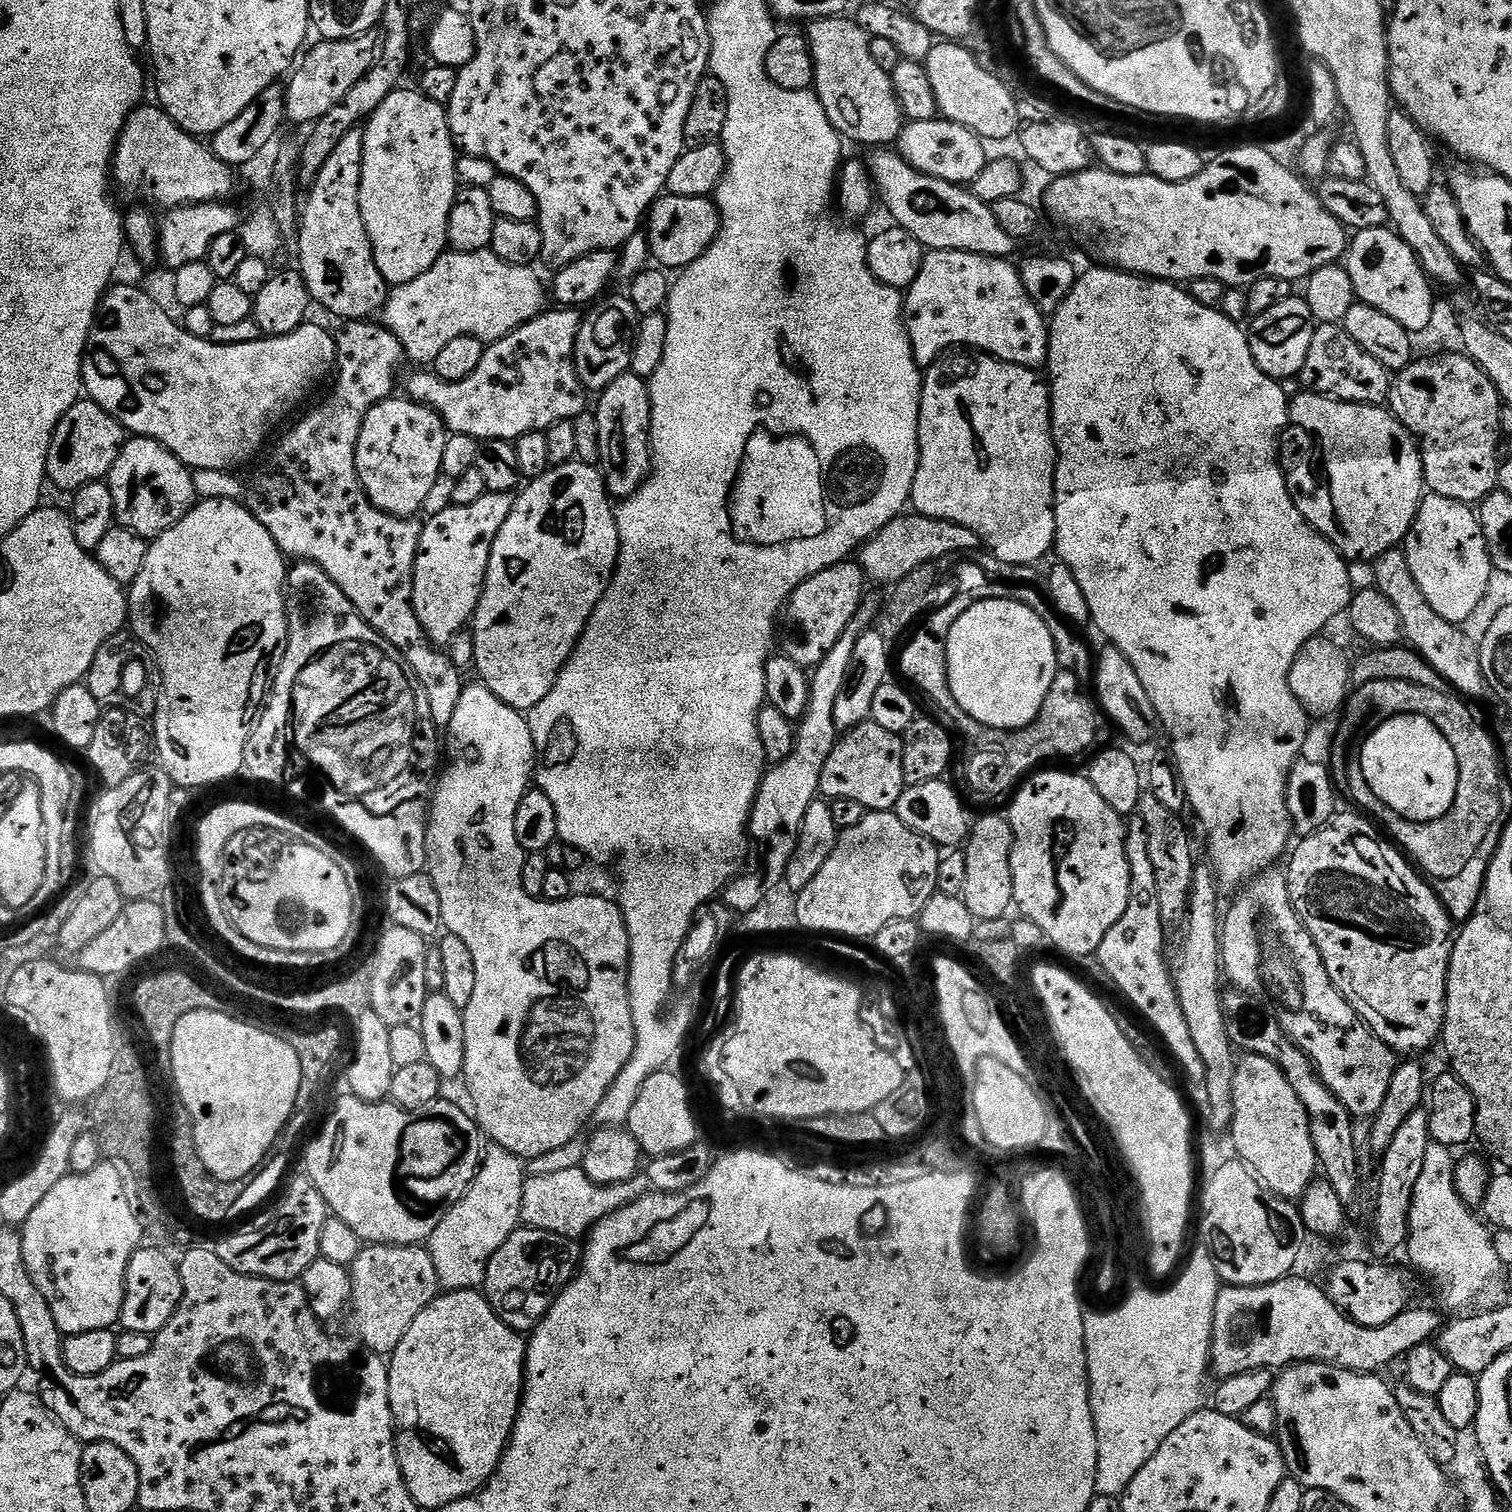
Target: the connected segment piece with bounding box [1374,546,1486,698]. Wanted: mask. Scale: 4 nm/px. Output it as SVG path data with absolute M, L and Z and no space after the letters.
M1403 547L1391 548L1386 554L1379 556L1374 561L1374 567L1376 569L1374 586L1382 594L1386 594L1386 598L1390 598L1390 602L1394 602L1394 610L1398 610L1398 618L1402 618L1404 640L1410 645L1412 651L1418 653L1426 662L1430 662L1430 666L1434 666L1434 670L1438 670L1438 674L1444 679L1445 685L1452 687L1453 684L1452 688L1461 697L1471 698L1470 696L1480 696L1486 692L1484 671L1480 665L1479 647L1472 643L1460 626L1446 622L1446 618L1442 618L1442 614L1438 614L1434 610L1434 606L1430 606L1430 602L1426 602L1426 594L1422 594L1422 590L1418 590L1418 582L1414 582L1414 578L1410 574L1410 562L1406 558Z

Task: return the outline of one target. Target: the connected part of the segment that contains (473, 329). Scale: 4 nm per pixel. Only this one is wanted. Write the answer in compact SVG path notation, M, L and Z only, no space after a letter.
M490 248L482 251L445 251L438 261L413 282L395 285L389 293L380 314L383 325L402 342L405 357L420 366L431 365L439 351L462 336L476 337L485 344L501 340L506 334L520 328L539 316L548 302L548 290L530 266L518 267L502 262Z

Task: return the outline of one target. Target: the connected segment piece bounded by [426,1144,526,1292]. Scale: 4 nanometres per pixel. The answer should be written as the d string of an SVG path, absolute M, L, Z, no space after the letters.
M492 1144L480 1161L480 1169L465 1196L438 1222L434 1234L426 1242L430 1258L434 1258L434 1270L438 1270L438 1282L441 1289L450 1292L461 1292L467 1288L479 1289L486 1278L486 1266L490 1258L510 1238L510 1234L521 1227L520 1211L522 1210L522 1190L526 1179L526 1164L519 1156L512 1156L502 1146Z

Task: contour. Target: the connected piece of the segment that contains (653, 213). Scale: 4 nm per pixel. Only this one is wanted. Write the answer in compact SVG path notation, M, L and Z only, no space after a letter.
M664 194L648 209L646 217L648 251L651 259L661 269L683 270L698 258L702 258L702 254L706 254L719 229L720 212L716 208L715 199L706 196L682 198Z

